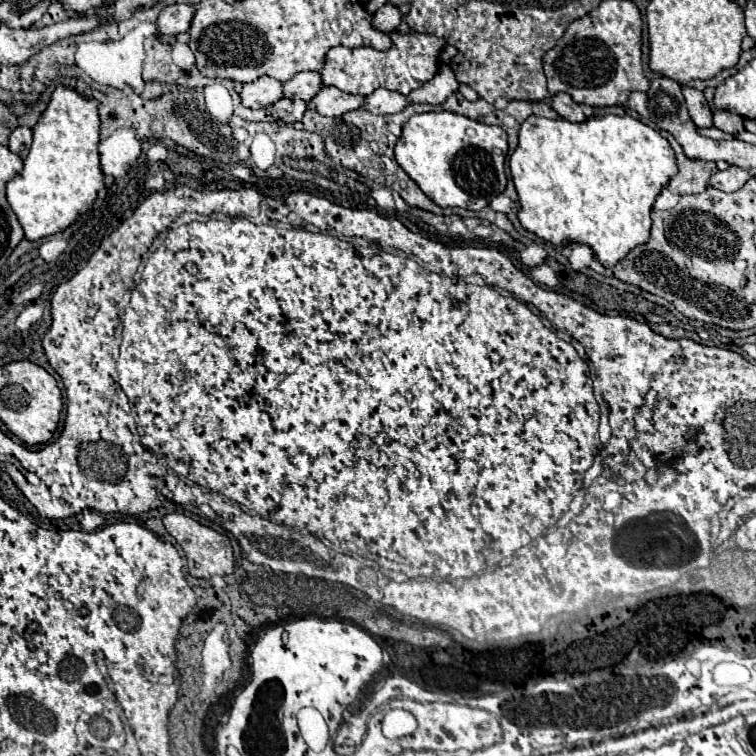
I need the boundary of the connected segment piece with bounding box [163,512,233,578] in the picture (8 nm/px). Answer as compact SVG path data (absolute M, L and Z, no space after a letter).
M177 512L163 516L163 524L165 524L167 532L183 548L183 552L187 556L187 568L189 568L191 576L195 576L195 578L211 578L215 574L225 576L225 574L233 572L233 548L231 548L229 538L225 534L219 534L219 532L195 522L193 518L189 518L185 514L177 514Z

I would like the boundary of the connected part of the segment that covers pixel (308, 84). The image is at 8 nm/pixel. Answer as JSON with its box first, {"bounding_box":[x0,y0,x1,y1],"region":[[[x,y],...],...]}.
{"bounding_box":[285,72,321,102],"region":[[[301,72],[295,78],[291,78],[289,82],[285,82],[285,98],[301,98],[305,102],[309,102],[309,98],[313,98],[313,94],[317,94],[317,90],[321,90],[321,74],[319,72]]]}

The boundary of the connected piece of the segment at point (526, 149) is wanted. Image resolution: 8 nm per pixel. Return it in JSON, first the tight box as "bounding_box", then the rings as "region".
{"bounding_box":[509,116,677,268],"region":[[[529,116],[519,130],[519,146],[509,158],[509,168],[519,194],[523,228],[557,246],[565,246],[565,242],[589,244],[599,262],[609,268],[649,238],[651,208],[669,178],[677,174],[677,160],[671,144],[633,116],[589,116],[585,122]]]}

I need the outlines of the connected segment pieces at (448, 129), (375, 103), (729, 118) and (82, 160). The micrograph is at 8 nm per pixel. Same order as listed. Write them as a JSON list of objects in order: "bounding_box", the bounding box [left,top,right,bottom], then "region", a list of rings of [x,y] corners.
[{"bounding_box":[395,110,507,212],"region":[[[447,110],[411,116],[395,146],[397,164],[437,206],[459,206],[473,212],[489,206],[505,190],[505,158],[507,132],[501,126],[487,126]]]},{"bounding_box":[363,88,409,114],"region":[[[379,88],[365,98],[363,108],[373,114],[395,114],[407,106],[409,106],[409,100],[405,94],[395,92],[395,90],[387,90],[387,88]]]},{"bounding_box":[713,110,745,136],"region":[[[725,110],[715,112],[715,116],[713,116],[713,126],[719,128],[719,130],[723,130],[725,134],[731,134],[731,136],[735,136],[737,132],[743,132],[743,130],[745,130],[745,128],[743,128],[743,120],[741,120],[739,116],[731,114],[731,112],[725,112]]]},{"bounding_box":[7,84,103,240],"region":[[[59,84],[39,122],[33,126],[33,144],[25,158],[25,168],[7,184],[7,200],[17,214],[27,240],[39,240],[43,236],[65,230],[79,214],[91,208],[91,204],[97,198],[97,192],[103,188],[103,172],[99,166],[99,152],[97,152],[101,132],[99,104],[101,104],[99,100],[85,98],[75,88]]]}]

